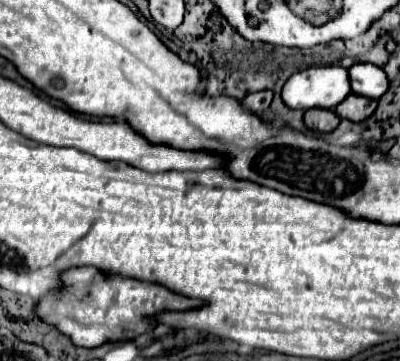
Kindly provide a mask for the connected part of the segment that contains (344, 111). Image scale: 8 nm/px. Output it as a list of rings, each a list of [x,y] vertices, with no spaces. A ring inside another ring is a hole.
[[[347,95],[343,103],[339,103],[335,107],[335,113],[343,119],[349,119],[353,123],[361,123],[365,119],[369,119],[377,109],[377,101],[375,99],[367,99],[363,95]]]

